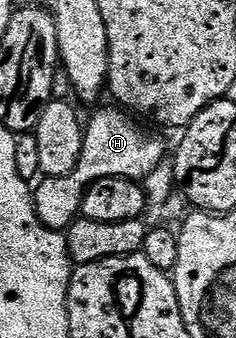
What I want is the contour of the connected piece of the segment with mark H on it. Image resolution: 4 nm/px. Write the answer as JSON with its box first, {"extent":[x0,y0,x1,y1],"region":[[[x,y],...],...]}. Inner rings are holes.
{"extent":[32,107,166,232],"region":[[[111,107],[94,113],[89,120],[87,117],[78,166],[74,166],[74,170],[65,176],[44,176],[40,180],[41,184],[35,185],[32,201],[38,218],[55,232],[64,232],[78,219],[82,198],[94,182],[119,176],[140,182],[166,160],[164,144],[158,137],[151,136],[142,125],[135,124],[140,122],[133,119],[127,111]]]}

